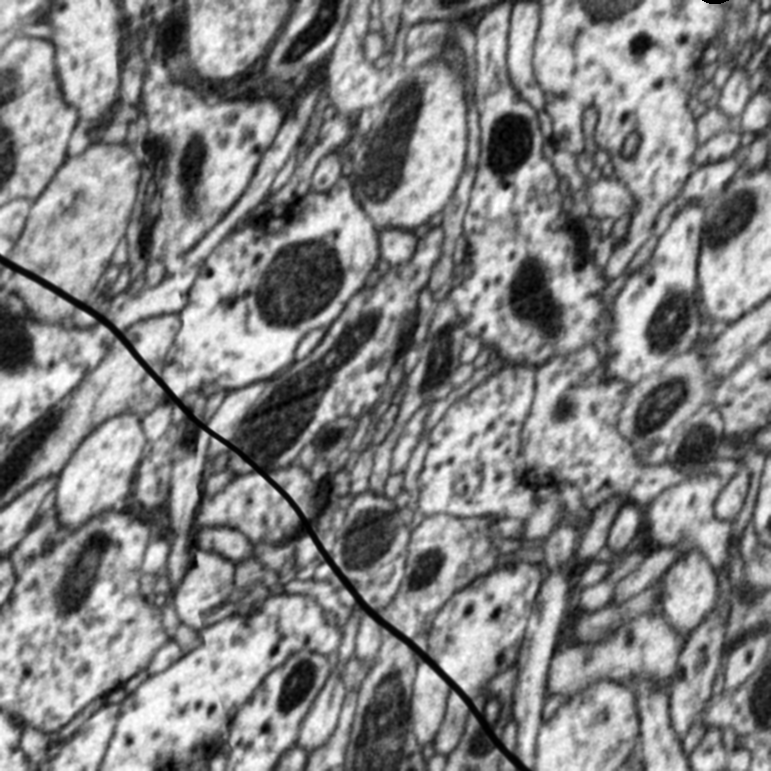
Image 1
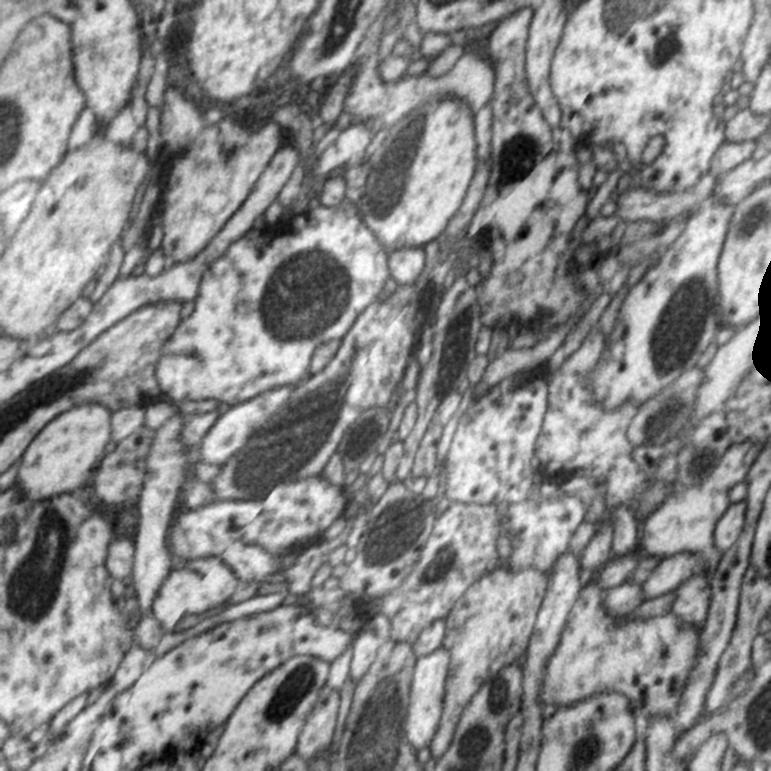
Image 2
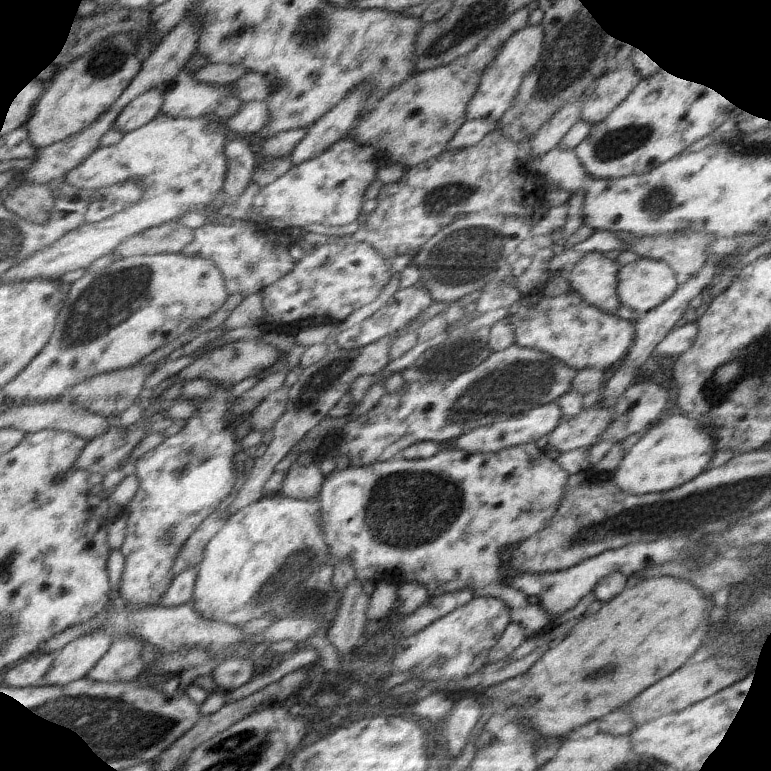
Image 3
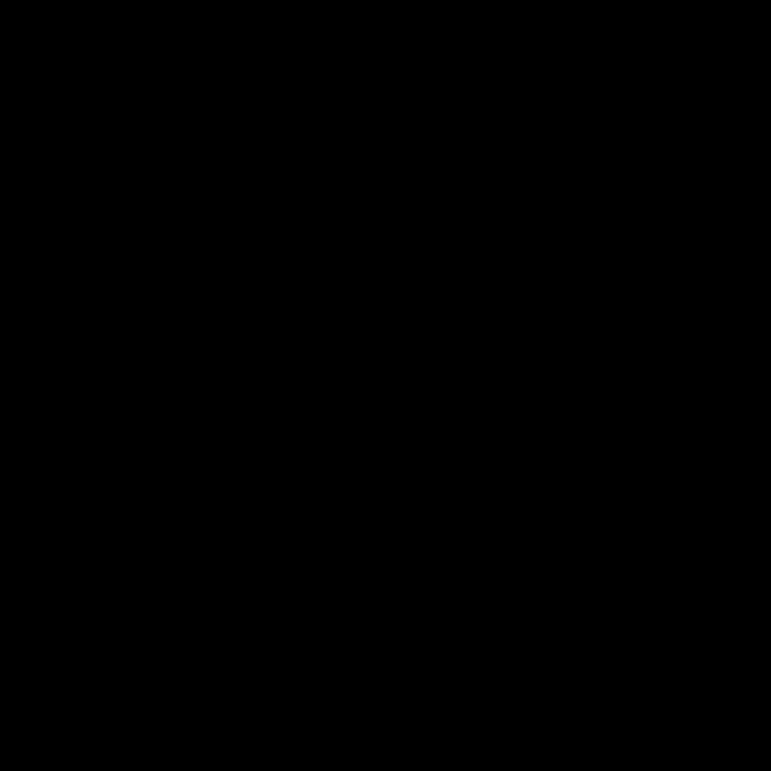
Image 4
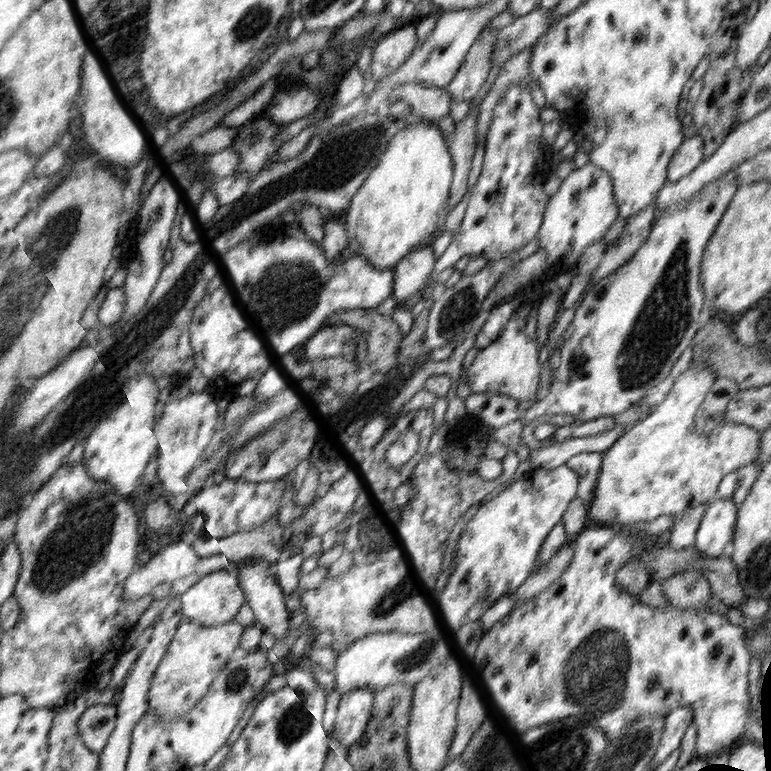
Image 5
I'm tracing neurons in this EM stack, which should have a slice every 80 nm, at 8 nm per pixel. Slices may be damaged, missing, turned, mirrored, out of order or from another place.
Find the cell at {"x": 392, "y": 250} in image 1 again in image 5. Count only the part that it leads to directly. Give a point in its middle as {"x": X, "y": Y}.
{"x": 412, "y": 274}

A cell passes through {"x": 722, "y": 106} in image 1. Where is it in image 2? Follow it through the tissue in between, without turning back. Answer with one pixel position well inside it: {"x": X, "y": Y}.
{"x": 763, "y": 101}

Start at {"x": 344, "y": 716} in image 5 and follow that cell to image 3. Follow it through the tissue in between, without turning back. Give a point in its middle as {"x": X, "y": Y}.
{"x": 550, "y": 133}

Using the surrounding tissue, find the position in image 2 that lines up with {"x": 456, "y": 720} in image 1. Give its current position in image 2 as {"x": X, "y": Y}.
{"x": 453, "y": 718}

